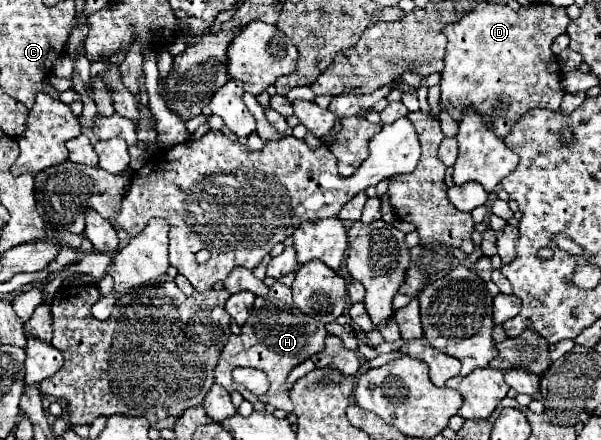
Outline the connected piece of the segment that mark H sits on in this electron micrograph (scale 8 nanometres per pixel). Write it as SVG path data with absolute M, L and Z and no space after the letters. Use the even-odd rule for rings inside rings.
M256 297L256 307L252 309L248 323L242 325L242 333L238 337L230 337L226 347L220 353L220 361L216 365L216 383L220 383L222 387L226 387L226 391L238 391L242 393L242 397L250 403L262 401L274 409L284 409L286 413L292 411L292 401L288 397L288 391L284 387L284 379L286 375L300 365L302 361L310 359L312 355L320 353L324 349L324 339L326 339L326 327L322 323L316 323L314 319L310 319L308 315L304 315L300 309L296 307L266 307L260 303L266 303L262 297ZM234 367L254 367L260 369L268 375L270 381L270 389L266 395L252 395L248 389L244 389L242 385L236 385L232 381L232 369Z

